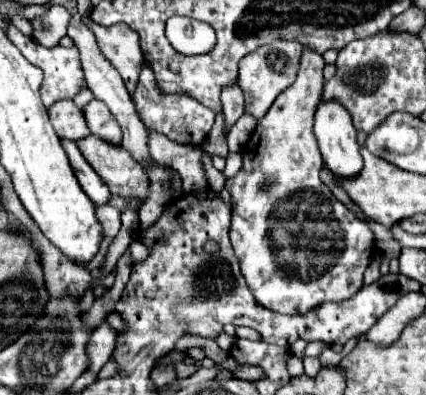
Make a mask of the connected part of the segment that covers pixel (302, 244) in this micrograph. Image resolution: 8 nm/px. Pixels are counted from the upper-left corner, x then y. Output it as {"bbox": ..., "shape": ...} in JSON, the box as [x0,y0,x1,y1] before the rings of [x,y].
{"bbox":[226,49,374,313],"shape":[[[304,49],[296,81],[278,95],[274,107],[258,121],[250,141],[242,149],[242,169],[236,177],[226,179],[226,189],[234,199],[230,241],[252,295],[266,309],[306,313],[320,303],[350,299],[350,295],[362,287],[362,275],[374,255],[374,235],[370,227],[340,203],[318,175],[322,155],[312,133],[312,123],[322,97],[324,65],[322,55]]]}

